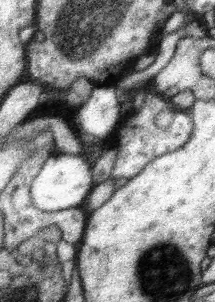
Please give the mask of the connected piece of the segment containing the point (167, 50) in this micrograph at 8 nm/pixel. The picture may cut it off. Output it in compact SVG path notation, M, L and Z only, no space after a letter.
M173 31L169 35L163 35L161 41L157 43L157 53L155 53L155 61L143 69L143 71L133 71L129 77L125 77L121 81L123 89L131 89L131 87L141 87L141 85L149 85L149 81L171 61L171 57L175 55L175 47L179 43L179 39L183 39L185 35L181 31Z

